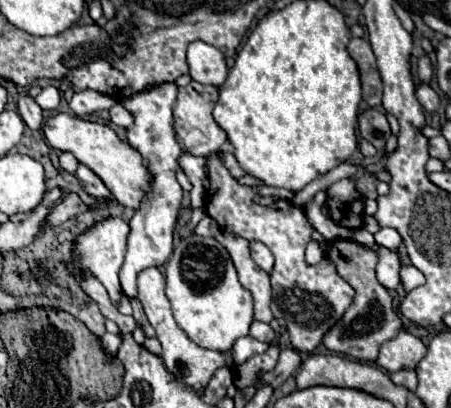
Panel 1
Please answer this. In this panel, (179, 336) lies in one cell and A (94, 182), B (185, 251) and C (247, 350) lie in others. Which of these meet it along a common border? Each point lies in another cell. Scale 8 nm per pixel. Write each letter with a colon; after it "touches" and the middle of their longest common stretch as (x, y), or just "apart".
A: apart
B: touches (178, 324)
C: touches (231, 358)

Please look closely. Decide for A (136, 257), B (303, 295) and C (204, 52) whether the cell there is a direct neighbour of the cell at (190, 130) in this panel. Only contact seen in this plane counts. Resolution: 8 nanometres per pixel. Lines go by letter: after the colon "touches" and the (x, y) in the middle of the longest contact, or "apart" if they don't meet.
A: touches (175, 125)
B: touches (212, 153)
C: touches (205, 83)

